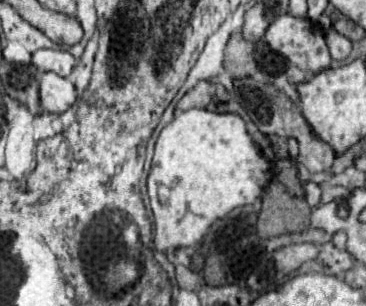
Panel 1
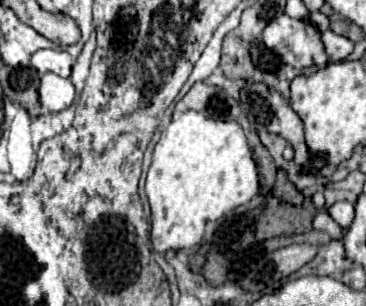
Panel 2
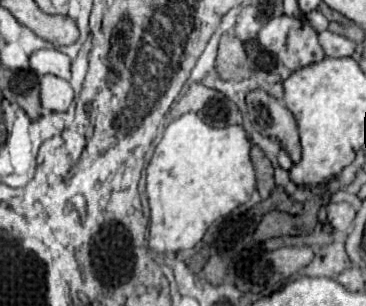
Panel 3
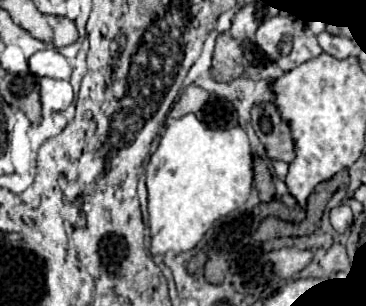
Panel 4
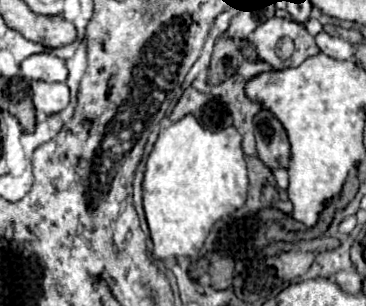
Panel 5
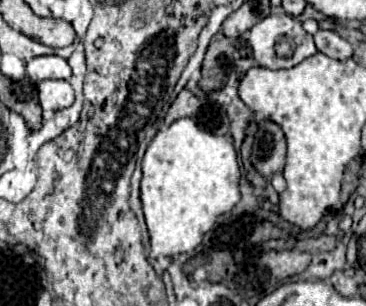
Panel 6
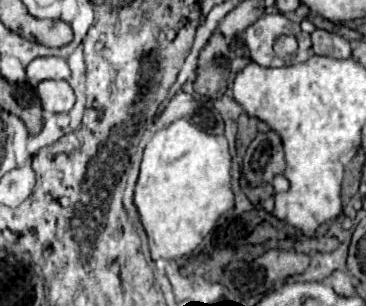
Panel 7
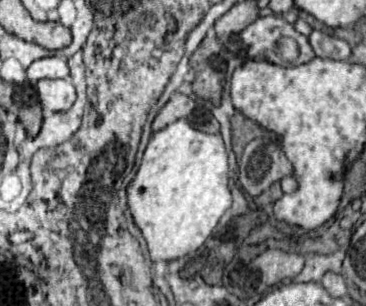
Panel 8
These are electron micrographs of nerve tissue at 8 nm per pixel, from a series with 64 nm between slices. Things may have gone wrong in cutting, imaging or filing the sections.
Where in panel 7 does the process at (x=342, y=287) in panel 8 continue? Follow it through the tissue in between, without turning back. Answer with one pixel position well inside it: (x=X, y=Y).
(x=340, y=282)

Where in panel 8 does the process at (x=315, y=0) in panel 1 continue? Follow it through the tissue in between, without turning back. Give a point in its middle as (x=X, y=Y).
(x=281, y=1)

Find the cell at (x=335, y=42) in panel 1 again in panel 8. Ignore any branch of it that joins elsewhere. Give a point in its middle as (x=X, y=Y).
(x=325, y=46)

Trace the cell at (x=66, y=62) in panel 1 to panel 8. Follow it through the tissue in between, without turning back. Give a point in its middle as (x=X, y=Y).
(x=50, y=68)

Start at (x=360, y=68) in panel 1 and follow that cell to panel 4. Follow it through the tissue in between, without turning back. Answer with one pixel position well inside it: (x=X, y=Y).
(x=327, y=102)

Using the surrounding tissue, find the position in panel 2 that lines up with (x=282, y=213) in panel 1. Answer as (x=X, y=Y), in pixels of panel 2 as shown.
(x=282, y=213)

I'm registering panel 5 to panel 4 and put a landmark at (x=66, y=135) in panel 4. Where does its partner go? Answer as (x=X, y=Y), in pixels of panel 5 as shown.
(x=61, y=138)

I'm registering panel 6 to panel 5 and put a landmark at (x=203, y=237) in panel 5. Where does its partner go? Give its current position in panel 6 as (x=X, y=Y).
(x=201, y=234)

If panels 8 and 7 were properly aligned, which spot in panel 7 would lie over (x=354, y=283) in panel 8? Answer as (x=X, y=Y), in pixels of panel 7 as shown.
(x=360, y=283)

